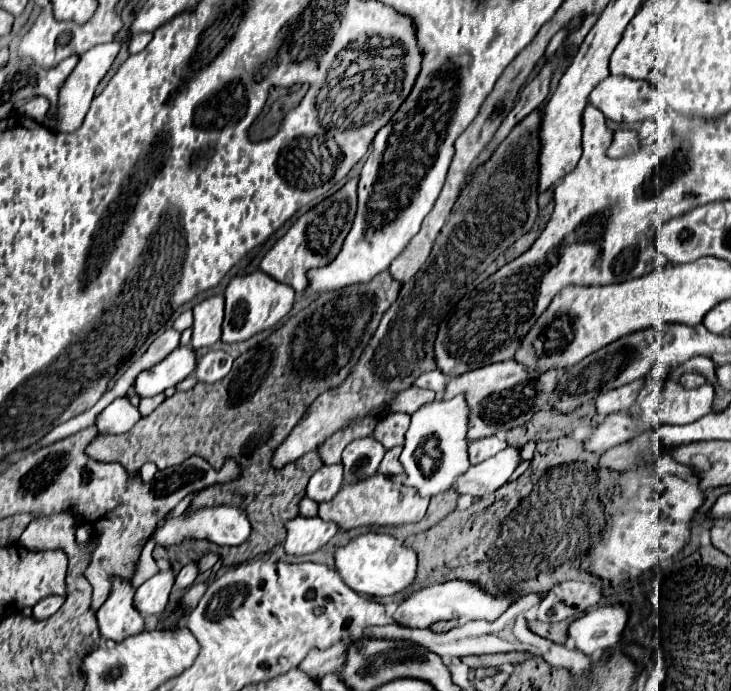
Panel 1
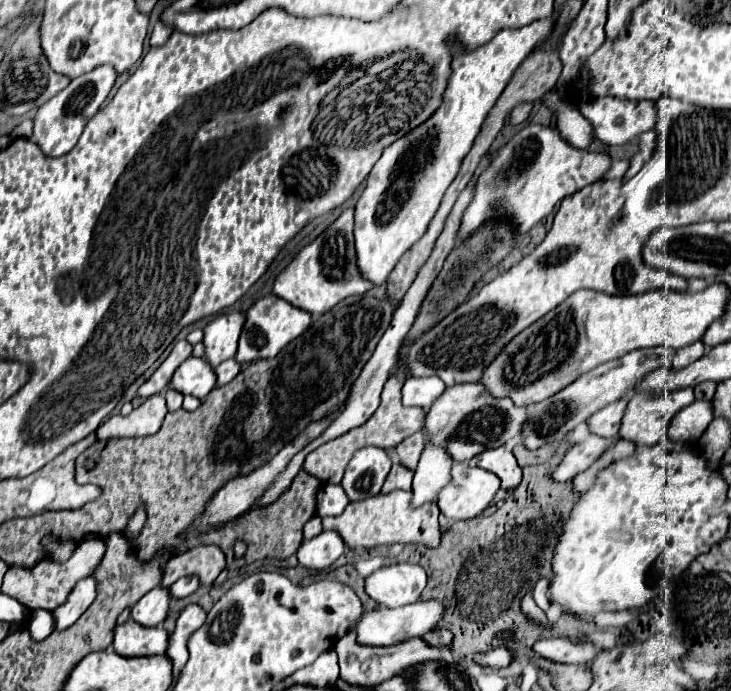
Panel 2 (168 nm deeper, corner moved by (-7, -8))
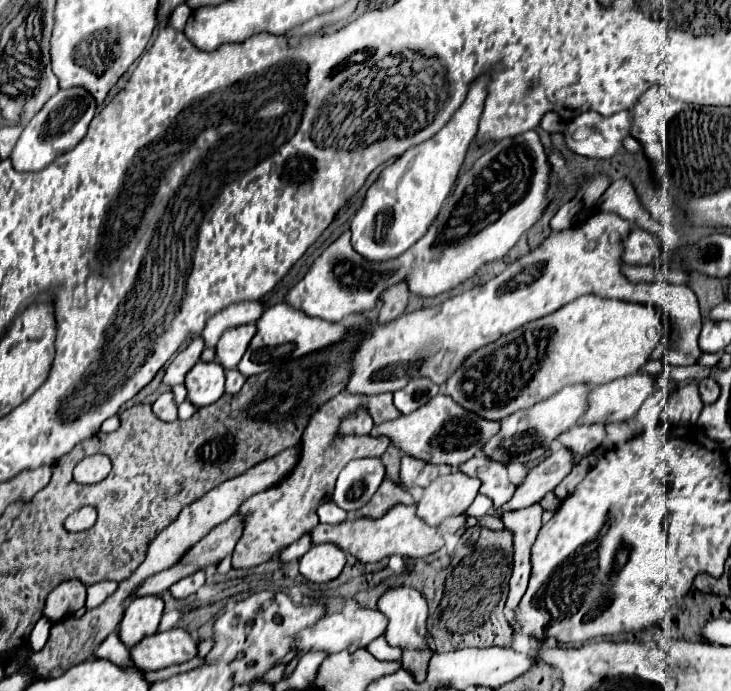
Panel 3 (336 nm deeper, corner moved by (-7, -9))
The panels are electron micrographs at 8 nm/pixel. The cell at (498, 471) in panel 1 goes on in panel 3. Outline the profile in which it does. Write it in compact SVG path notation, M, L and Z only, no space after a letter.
M451 472L449 476L441 476L433 480L419 498L417 516L423 518L429 526L441 524L449 516L463 514L469 504L475 500L479 490L479 480L469 478L461 472Z

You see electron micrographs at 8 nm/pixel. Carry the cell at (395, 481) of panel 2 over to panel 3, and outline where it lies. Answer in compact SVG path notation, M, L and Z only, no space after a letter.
M383 480L383 484L379 486L379 490L373 494L373 498L359 508L353 516L355 518L381 518L383 514L387 514L387 510L395 504L411 504L413 498L397 484Z

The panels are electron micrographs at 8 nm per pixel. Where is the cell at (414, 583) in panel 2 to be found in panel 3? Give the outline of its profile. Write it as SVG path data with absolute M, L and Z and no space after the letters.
M407 586L391 588L379 598L379 610L387 616L385 640L401 650L427 650L427 602Z

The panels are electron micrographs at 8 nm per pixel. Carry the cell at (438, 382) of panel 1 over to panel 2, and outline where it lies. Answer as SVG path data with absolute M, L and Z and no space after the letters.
M415 377L407 379L403 385L403 403L407 407L417 405L421 409L431 407L431 403L445 391L445 383L439 377Z

